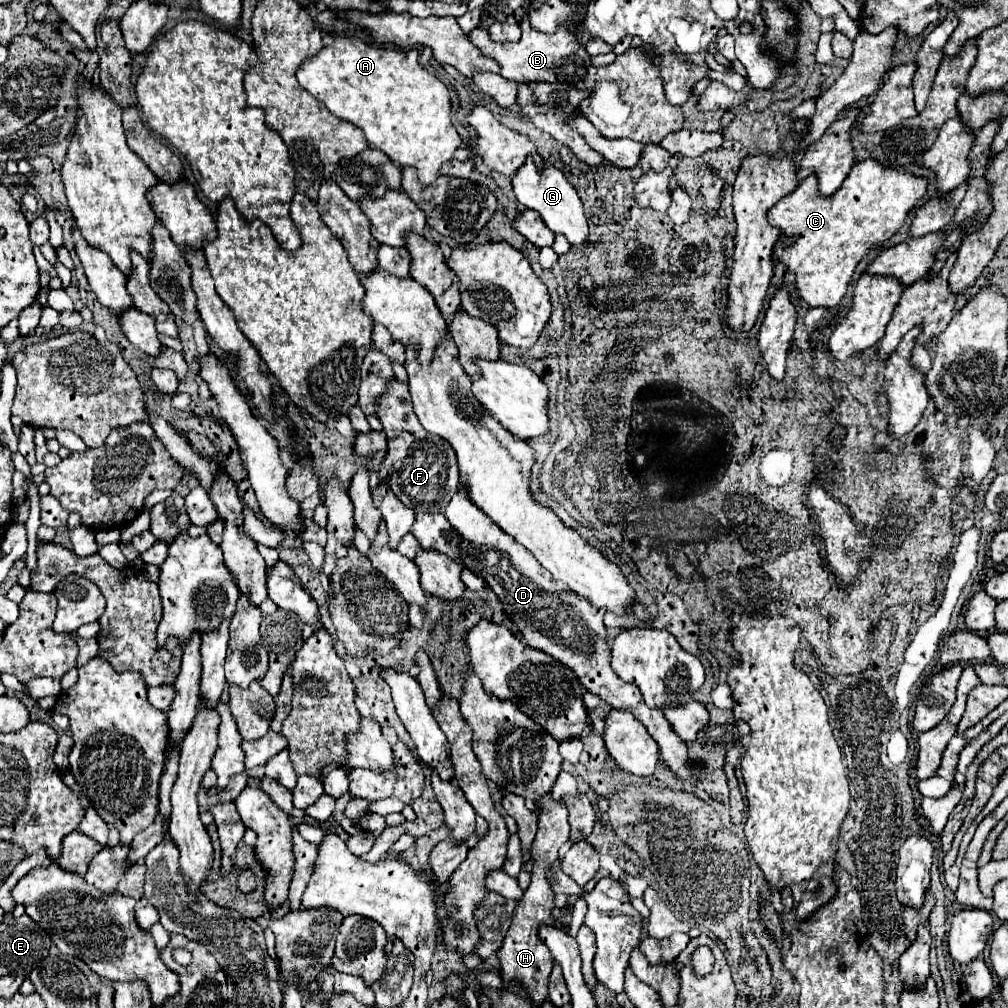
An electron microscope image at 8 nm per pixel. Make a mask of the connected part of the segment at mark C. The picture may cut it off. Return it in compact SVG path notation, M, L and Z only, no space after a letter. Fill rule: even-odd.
M874 160L854 164L840 190L832 196L820 196L816 176L808 176L792 194L768 210L768 222L782 232L772 250L772 260L794 274L798 296L810 308L836 308L848 290L858 262L898 232L924 192L926 178L886 168Z

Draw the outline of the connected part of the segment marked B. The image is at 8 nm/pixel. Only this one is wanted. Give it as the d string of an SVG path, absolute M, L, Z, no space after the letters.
M528 16L522 20L522 38L518 42L492 42L486 28L474 28L474 32L468 34L470 40L488 56L494 58L500 64L500 74L514 82L570 82L576 84L586 76L586 70L590 66L590 54L576 42L576 32L568 28L558 28L552 34L534 30L530 26Z

